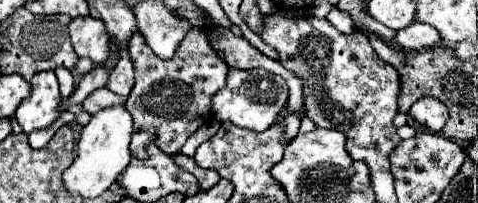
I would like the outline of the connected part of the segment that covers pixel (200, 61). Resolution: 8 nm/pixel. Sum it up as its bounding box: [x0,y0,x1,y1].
[125,30,229,158]

